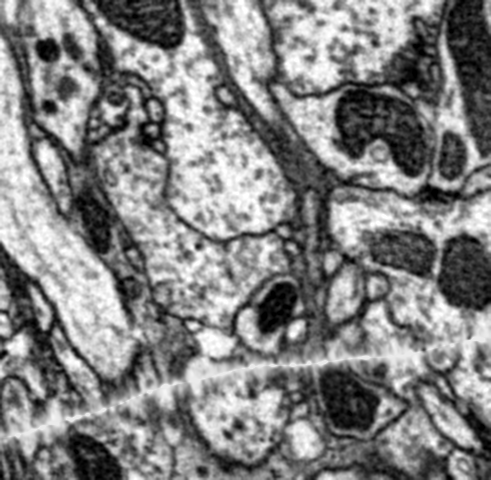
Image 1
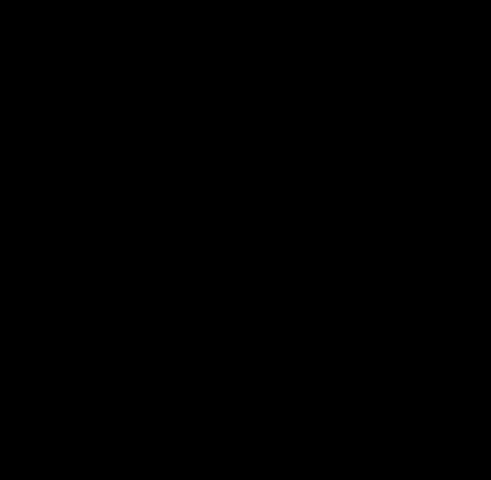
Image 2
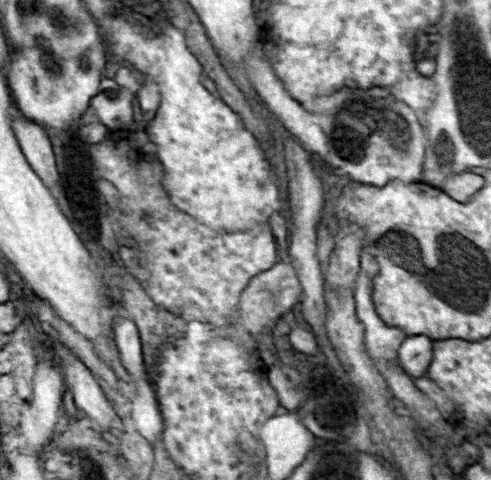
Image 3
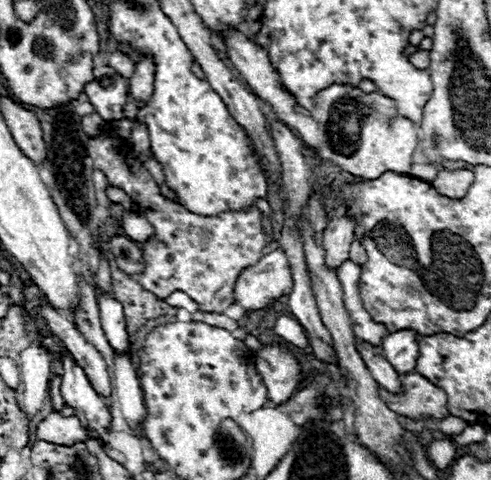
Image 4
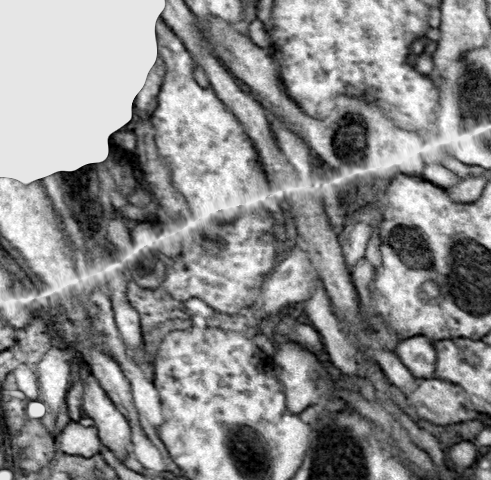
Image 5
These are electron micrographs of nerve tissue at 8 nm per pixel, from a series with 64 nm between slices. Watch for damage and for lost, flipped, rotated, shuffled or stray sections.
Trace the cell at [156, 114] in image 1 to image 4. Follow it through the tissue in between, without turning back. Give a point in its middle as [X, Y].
[141, 85]

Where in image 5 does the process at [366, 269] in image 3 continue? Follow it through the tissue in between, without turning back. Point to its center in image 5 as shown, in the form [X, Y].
[374, 250]

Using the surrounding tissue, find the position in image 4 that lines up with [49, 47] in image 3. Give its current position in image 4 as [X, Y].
[42, 34]

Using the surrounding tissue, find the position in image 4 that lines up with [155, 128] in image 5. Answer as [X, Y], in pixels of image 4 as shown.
[150, 116]

